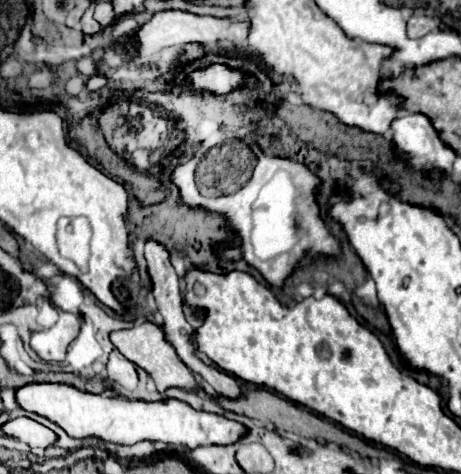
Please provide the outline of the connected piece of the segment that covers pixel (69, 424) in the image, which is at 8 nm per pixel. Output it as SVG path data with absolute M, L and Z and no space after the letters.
M28 384L16 390L16 402L28 412L36 412L56 422L72 438L96 436L104 442L114 442L114 444L136 444L142 440L152 440L152 442L176 444L186 448L198 448L204 444L228 446L228 444L236 444L248 434L248 428L240 422L202 410L198 412L190 404L174 398L160 402L146 402L146 400L126 400L122 396L90 394L66 384Z

